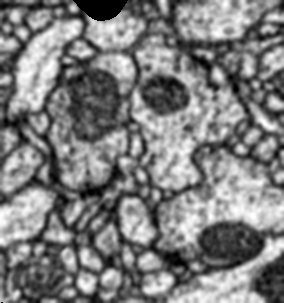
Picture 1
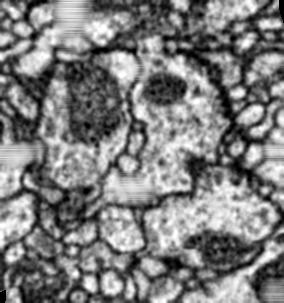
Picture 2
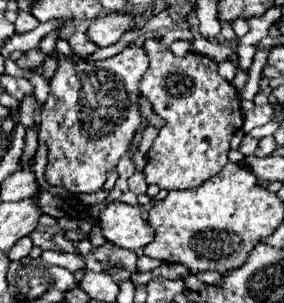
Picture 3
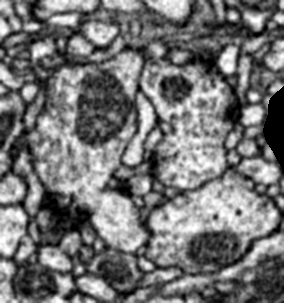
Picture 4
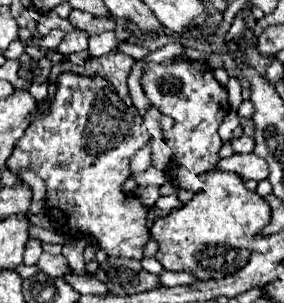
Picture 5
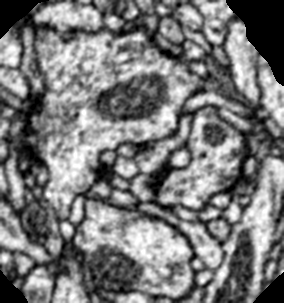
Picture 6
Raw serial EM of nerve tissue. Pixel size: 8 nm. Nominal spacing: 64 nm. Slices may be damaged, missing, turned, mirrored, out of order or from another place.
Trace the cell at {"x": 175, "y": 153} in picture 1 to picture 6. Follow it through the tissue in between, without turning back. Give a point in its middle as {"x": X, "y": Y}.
{"x": 219, "y": 149}

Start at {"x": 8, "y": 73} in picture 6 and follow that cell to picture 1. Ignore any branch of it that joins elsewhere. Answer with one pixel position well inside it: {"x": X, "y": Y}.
{"x": 21, "y": 166}

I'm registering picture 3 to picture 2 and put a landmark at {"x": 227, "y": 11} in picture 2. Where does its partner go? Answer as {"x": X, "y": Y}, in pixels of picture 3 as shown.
{"x": 235, "y": 11}

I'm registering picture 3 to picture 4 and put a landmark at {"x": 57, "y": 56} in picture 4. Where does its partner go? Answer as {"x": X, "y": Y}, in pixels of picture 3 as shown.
{"x": 56, "y": 56}

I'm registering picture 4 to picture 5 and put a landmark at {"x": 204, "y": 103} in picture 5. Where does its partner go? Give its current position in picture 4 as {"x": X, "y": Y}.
{"x": 210, "y": 108}

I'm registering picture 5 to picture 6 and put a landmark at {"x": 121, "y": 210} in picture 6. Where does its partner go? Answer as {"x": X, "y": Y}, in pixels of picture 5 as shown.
{"x": 183, "y": 210}

